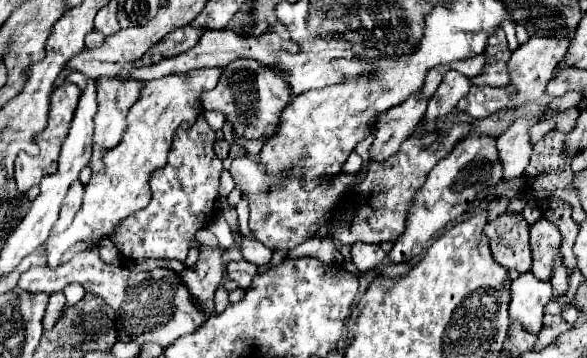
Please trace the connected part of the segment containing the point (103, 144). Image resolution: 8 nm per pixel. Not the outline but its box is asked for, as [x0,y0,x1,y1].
[89,78,141,172]

